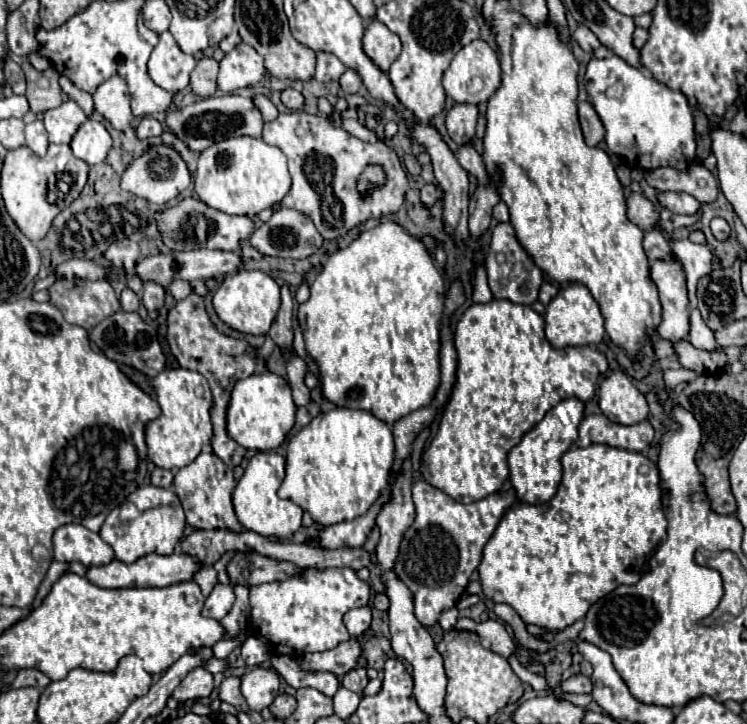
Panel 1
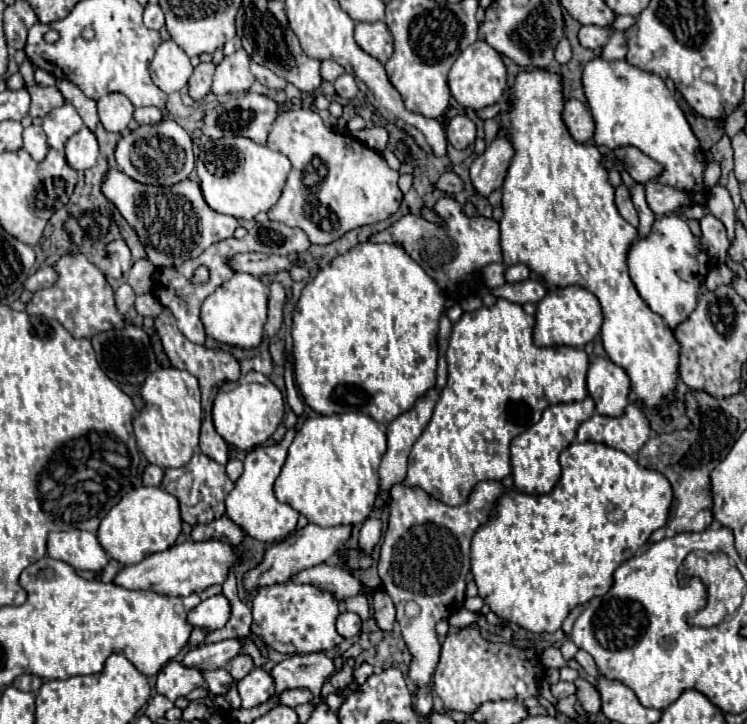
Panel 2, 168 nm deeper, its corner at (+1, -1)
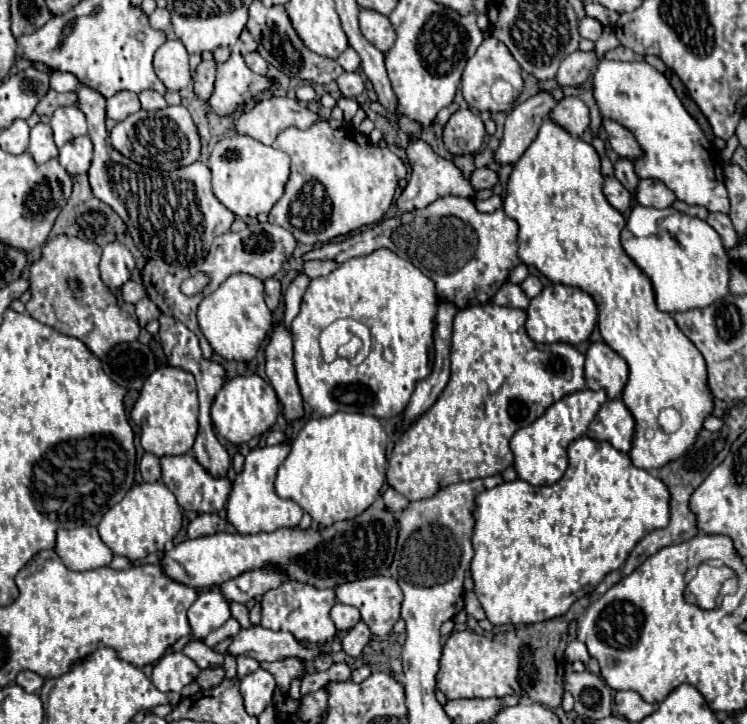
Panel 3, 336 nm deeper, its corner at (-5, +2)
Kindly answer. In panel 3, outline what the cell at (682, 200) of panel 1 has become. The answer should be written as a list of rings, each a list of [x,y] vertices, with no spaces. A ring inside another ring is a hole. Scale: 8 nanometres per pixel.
[[[640,180],[636,190],[636,200],[638,204],[650,206],[650,208],[670,208],[676,196],[658,180]]]

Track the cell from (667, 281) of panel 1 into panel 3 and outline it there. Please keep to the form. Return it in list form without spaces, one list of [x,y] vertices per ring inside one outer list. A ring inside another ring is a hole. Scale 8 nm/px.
[[[634,204],[622,230],[622,246],[652,282],[656,304],[662,312],[674,314],[706,308],[728,294],[730,260],[720,236],[704,220],[676,212],[674,208],[658,210]]]

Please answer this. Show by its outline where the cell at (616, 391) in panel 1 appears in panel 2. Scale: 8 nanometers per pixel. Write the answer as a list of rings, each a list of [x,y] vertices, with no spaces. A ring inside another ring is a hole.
[[[608,357],[592,359],[586,375],[586,387],[600,415],[622,415],[622,407],[630,403],[630,379],[626,371]]]

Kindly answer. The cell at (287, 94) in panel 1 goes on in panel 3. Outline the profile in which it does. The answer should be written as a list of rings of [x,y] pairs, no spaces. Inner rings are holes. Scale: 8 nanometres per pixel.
[[[250,52],[250,54],[246,54],[244,56],[244,60],[246,60],[246,64],[248,64],[248,68],[252,70],[252,72],[256,72],[256,74],[266,74],[266,70],[268,70],[268,64],[266,64],[266,60],[262,60],[262,56],[258,54],[258,52]]]

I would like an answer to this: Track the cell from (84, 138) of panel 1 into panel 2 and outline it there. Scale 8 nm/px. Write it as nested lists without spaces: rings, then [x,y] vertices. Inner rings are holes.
[[[82,129],[76,135],[72,135],[66,143],[64,155],[66,161],[72,169],[76,171],[86,171],[92,165],[96,165],[96,157],[98,157],[98,141],[94,137],[94,133],[90,129]]]

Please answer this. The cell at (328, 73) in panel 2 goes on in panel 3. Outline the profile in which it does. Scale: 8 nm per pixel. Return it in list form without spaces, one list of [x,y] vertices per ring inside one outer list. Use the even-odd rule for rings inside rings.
[[[348,48],[346,52],[342,52],[336,62],[338,62],[346,72],[356,72],[356,70],[360,68],[360,56],[358,56],[358,52],[356,52],[354,48]]]

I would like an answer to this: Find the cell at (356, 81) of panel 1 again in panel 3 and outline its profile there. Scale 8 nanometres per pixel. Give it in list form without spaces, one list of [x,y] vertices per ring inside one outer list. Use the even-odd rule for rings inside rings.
[[[344,72],[336,82],[340,86],[342,96],[346,96],[346,98],[356,98],[364,90],[364,80],[358,72]]]

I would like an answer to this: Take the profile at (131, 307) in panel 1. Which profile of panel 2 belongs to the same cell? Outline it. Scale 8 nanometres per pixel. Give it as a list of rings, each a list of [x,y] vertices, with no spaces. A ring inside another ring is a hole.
[[[128,283],[120,285],[120,287],[116,289],[114,297],[116,297],[116,307],[118,307],[118,311],[120,311],[122,315],[128,313],[128,309],[134,305],[134,299],[136,299],[136,295],[134,295],[134,291],[132,291],[132,287],[130,287]]]

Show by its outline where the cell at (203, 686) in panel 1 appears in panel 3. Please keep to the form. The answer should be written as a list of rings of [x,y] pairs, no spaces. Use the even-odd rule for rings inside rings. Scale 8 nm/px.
[[[168,652],[162,656],[152,670],[152,684],[160,692],[180,692],[184,686],[194,682],[200,674],[200,668],[194,660],[182,652]]]

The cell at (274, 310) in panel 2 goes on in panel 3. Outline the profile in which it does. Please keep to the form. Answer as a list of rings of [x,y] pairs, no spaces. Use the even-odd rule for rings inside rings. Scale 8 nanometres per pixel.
[[[268,278],[268,280],[264,282],[264,286],[266,286],[266,306],[274,312],[274,310],[278,308],[278,304],[280,304],[282,286],[280,286],[280,282],[278,282],[276,278]]]

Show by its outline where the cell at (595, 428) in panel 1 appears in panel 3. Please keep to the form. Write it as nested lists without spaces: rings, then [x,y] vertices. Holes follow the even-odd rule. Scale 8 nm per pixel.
[[[622,398],[608,400],[588,428],[588,438],[610,442],[620,452],[630,452],[636,422],[632,412],[624,406]]]

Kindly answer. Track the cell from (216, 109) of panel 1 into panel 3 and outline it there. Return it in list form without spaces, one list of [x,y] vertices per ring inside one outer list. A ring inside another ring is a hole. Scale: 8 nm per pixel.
[[[270,96],[260,102],[248,112],[242,112],[234,120],[236,134],[252,136],[262,144],[272,144],[276,136],[290,126],[308,128],[318,120],[318,114],[300,106],[298,100],[288,96]]]

